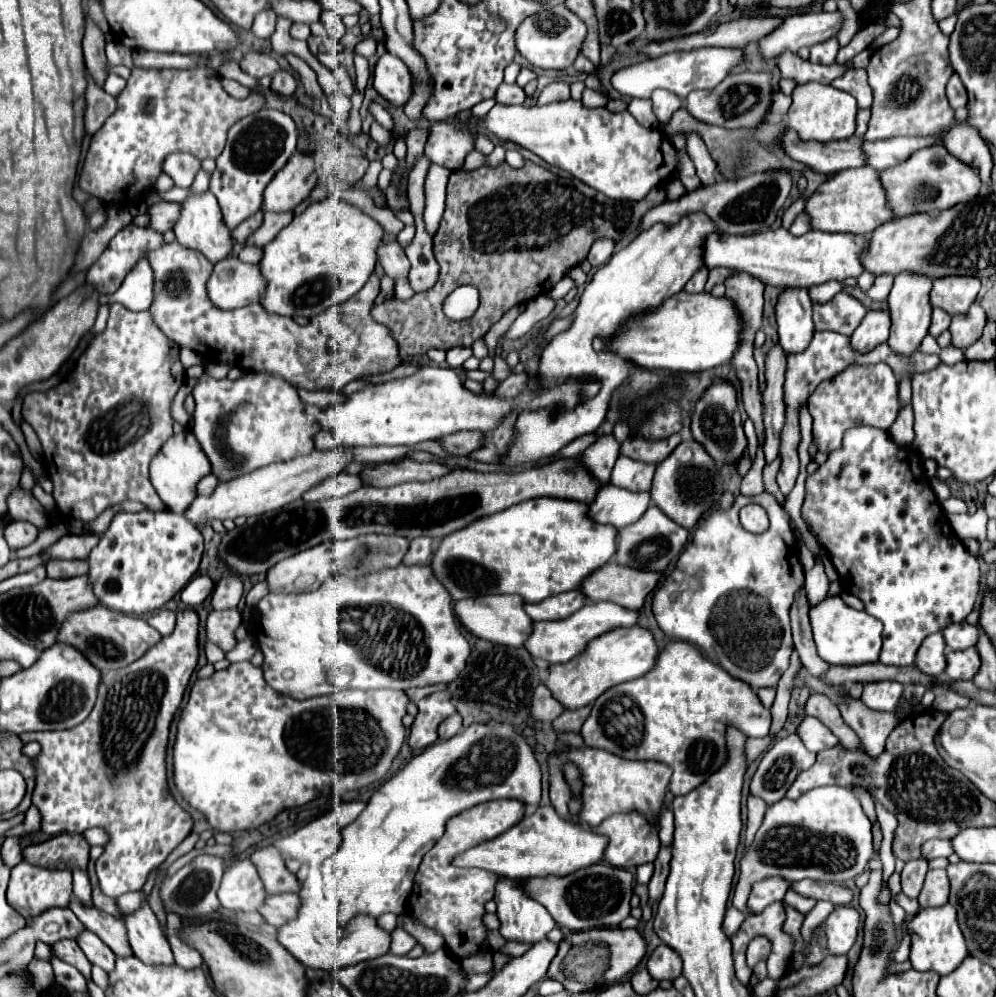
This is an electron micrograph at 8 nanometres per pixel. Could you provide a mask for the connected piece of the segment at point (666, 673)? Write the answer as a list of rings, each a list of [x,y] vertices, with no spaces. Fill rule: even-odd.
[[[676,641],[666,645],[650,673],[634,681],[620,683],[596,699],[590,717],[582,725],[582,737],[588,747],[604,749],[624,759],[652,759],[670,765],[674,771],[674,783],[670,783],[670,791],[674,795],[686,795],[728,761],[728,725],[736,727],[746,737],[766,737],[770,721],[770,711],[760,703],[758,695],[752,691],[752,687],[748,687],[748,683],[732,679],[732,675],[728,675],[722,667],[702,657],[694,645]]]

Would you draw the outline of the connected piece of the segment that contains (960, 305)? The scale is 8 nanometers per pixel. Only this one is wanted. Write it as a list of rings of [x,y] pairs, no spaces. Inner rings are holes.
[[[948,275],[944,279],[934,281],[934,289],[930,293],[930,303],[948,311],[950,315],[958,315],[968,311],[980,291],[980,279],[964,277],[964,275]]]

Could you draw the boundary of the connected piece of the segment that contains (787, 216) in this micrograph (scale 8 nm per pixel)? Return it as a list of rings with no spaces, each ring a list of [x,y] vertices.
[[[800,196],[788,209],[785,210],[781,218],[781,225],[784,228],[789,229],[797,215],[804,210],[804,207],[804,198],[803,196]]]

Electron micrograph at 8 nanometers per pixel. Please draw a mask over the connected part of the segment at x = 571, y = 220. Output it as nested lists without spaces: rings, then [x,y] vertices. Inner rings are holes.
[[[526,163],[524,169],[512,169],[510,165],[500,165],[496,169],[492,167],[480,167],[474,171],[454,171],[448,179],[446,189],[446,211],[440,221],[440,229],[434,235],[434,253],[436,261],[440,265],[440,279],[438,283],[426,291],[414,295],[410,301],[384,301],[382,305],[376,305],[372,309],[372,317],[386,325],[394,339],[400,345],[400,355],[406,359],[408,355],[424,355],[428,349],[452,349],[452,347],[470,347],[476,339],[484,339],[488,329],[500,321],[500,317],[514,305],[526,303],[538,295],[546,293],[566,275],[568,269],[582,263],[596,239],[608,237],[614,241],[626,239],[640,227],[640,219],[644,213],[660,203],[666,201],[666,189],[662,185],[654,187],[644,199],[640,201],[614,201],[604,195],[600,195],[596,189],[588,187],[586,183],[580,183],[576,179],[576,185],[562,183],[556,175],[552,175],[548,169]],[[470,283],[480,291],[480,307],[478,311],[464,321],[450,321],[442,313],[442,303],[446,295],[450,295],[454,289]]]

